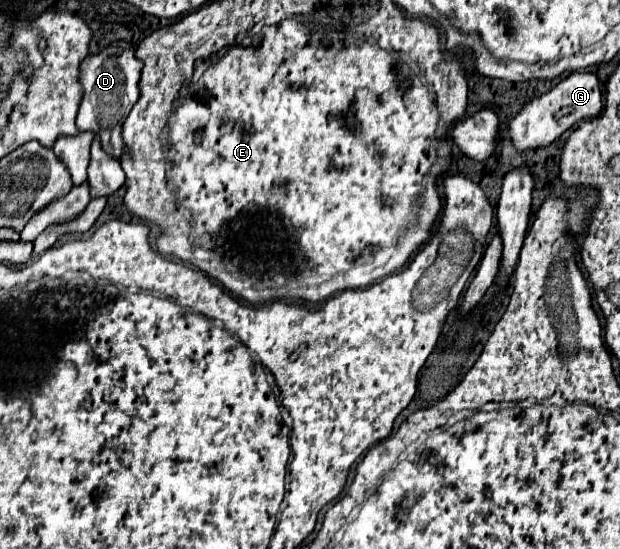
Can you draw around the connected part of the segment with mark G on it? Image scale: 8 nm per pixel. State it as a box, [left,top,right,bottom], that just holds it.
[509,73,603,151]

